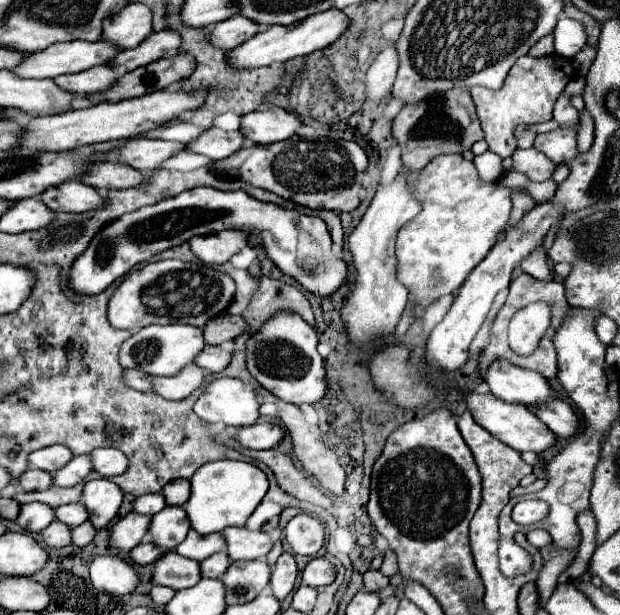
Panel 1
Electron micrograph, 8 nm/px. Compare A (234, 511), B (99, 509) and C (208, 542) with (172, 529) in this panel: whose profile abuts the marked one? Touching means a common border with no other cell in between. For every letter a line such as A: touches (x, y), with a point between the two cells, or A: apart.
A: touches (187, 516)
B: apart
C: touches (183, 539)

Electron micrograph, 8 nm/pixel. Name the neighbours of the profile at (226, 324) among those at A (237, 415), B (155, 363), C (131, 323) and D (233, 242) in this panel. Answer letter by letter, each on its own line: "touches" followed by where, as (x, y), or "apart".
A: apart
B: touches (204, 337)
C: touches (214, 317)
D: apart

